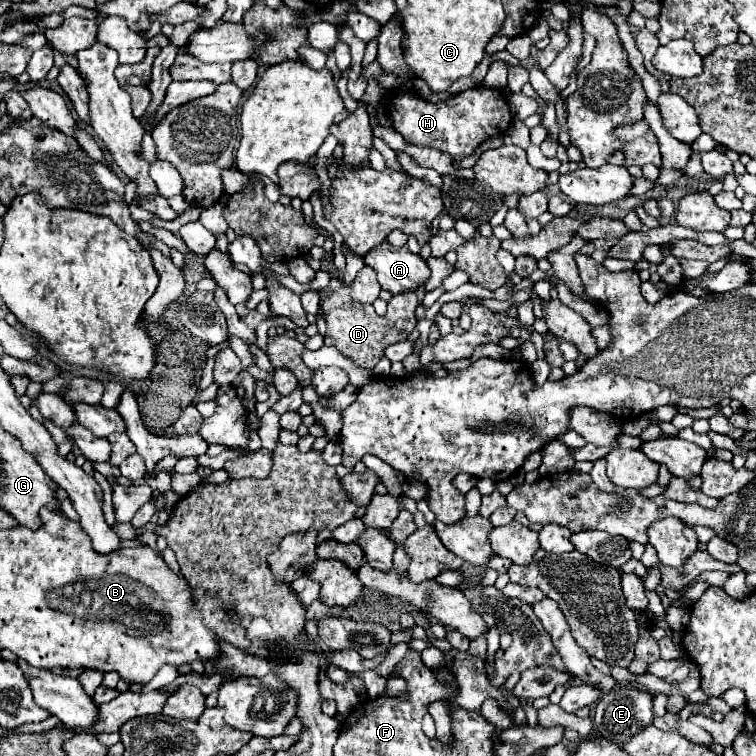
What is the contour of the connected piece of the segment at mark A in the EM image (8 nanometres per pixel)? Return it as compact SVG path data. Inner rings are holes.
M388 241L370 249L364 257L366 265L376 269L382 289L398 295L402 291L414 291L416 287L426 283L426 279L430 277L430 269L418 253L412 253L406 245L388 245L388 249L382 249L384 245L388 245Z

